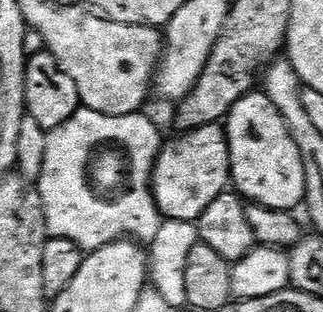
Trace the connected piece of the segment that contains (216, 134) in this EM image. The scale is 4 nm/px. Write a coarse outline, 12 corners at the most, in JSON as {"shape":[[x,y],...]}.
{"shape":[[222,123],[163,146],[154,200],[194,223],[231,186]]}

